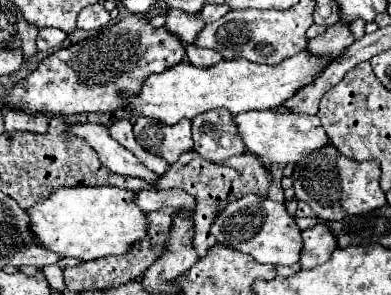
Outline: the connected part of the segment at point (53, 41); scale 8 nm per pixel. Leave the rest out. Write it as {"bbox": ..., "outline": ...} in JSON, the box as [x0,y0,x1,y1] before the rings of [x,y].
{"bbox":[38,28,66,52],"outline":[[[42,28],[40,34],[38,34],[38,50],[40,52],[48,52],[48,50],[56,50],[62,46],[62,42],[66,40],[66,34],[62,30],[56,30],[56,28]]]}

